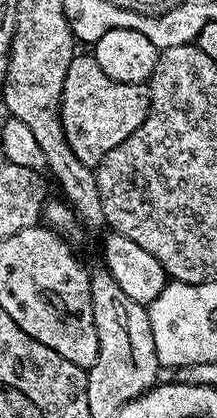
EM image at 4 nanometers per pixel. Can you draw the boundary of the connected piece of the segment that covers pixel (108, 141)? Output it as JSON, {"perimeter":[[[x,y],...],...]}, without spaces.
{"perimeter":[[[77,53],[72,57],[66,72],[66,84],[62,88],[60,115],[66,140],[82,164],[93,168],[99,166],[106,152],[118,148],[118,144],[122,144],[122,140],[126,140],[126,136],[146,120],[149,112],[150,92],[145,83],[119,82],[106,76],[91,53]]]}

